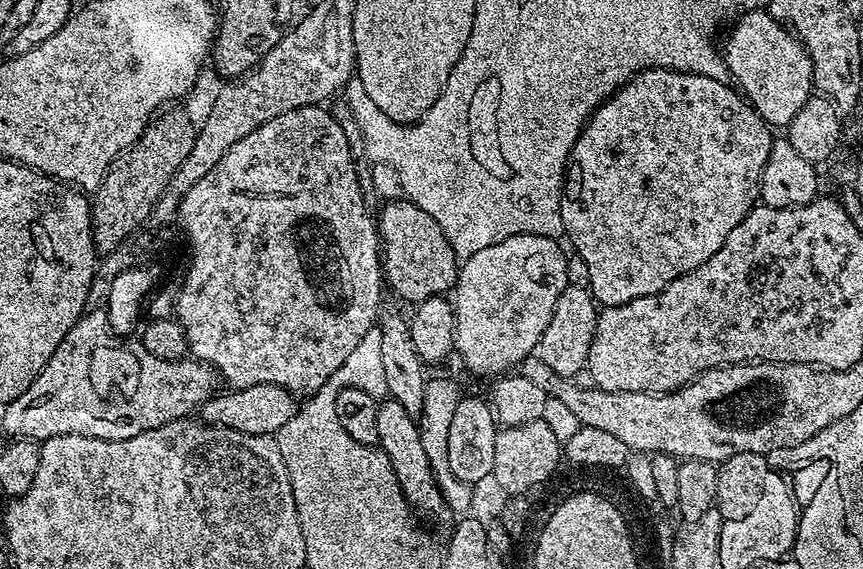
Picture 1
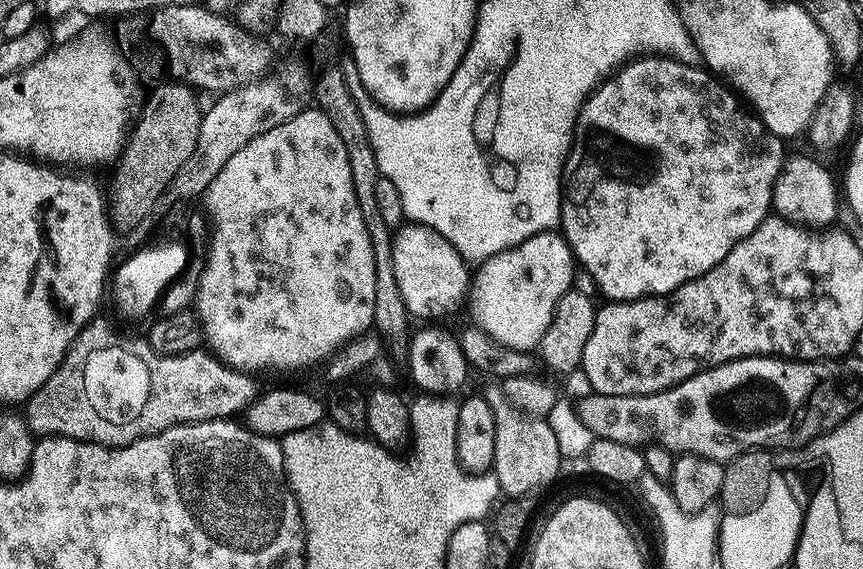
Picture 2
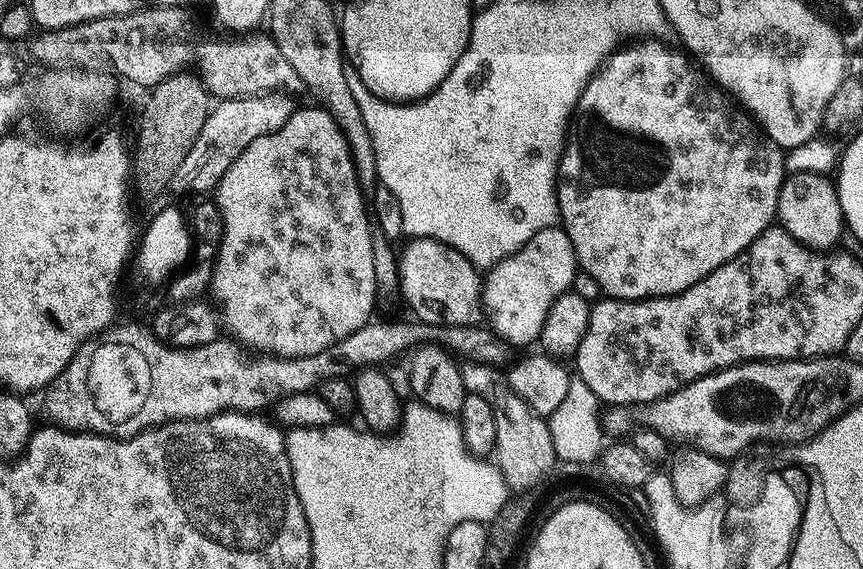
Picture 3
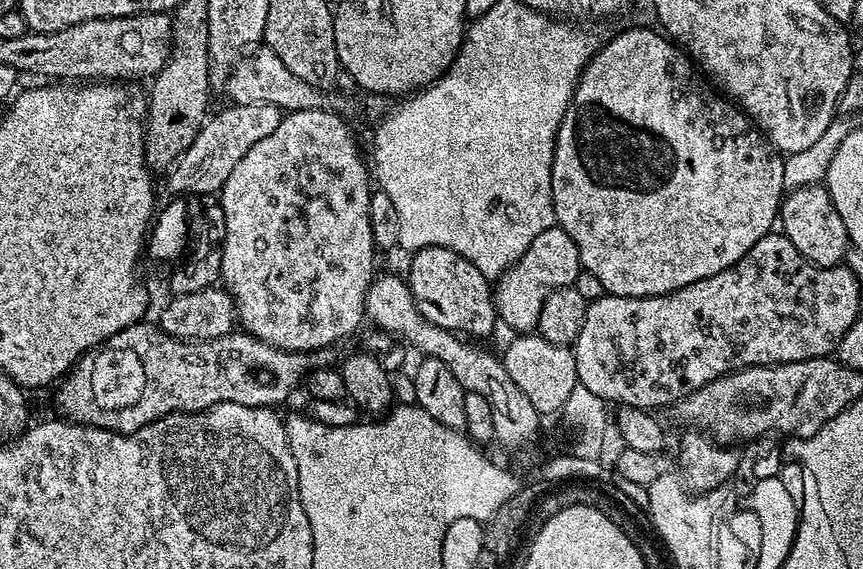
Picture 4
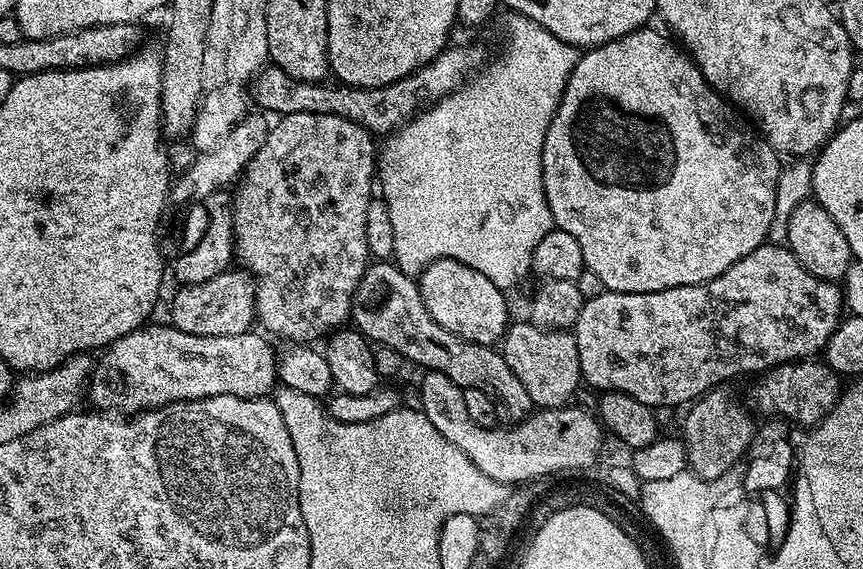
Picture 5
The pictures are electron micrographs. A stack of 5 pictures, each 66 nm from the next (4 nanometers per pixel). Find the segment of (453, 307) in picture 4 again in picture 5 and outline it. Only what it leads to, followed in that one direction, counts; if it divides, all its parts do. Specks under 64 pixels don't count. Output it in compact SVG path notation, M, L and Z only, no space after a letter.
M442 258L430 262L419 273L420 297L430 310L430 318L442 326L442 330L450 330L458 338L475 344L496 346L504 339L508 330L508 300L505 289L494 286L486 274L458 262L454 258Z

